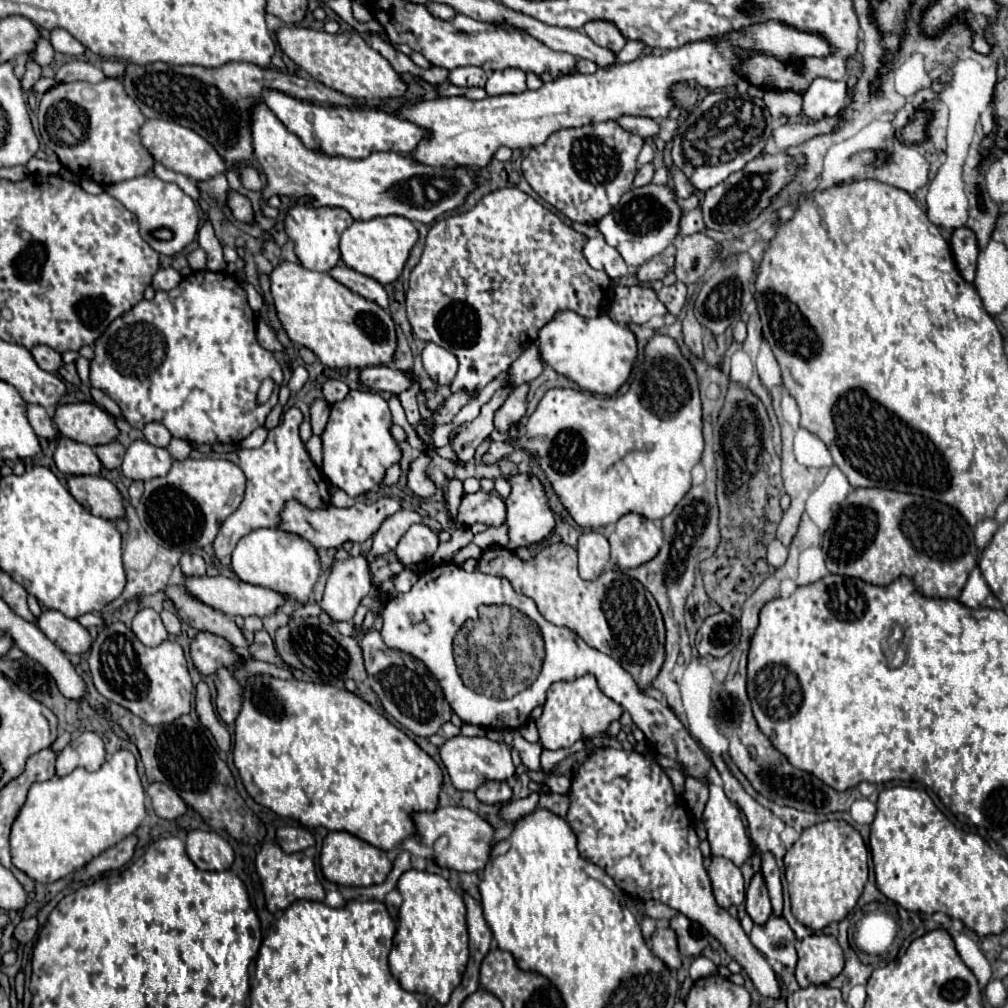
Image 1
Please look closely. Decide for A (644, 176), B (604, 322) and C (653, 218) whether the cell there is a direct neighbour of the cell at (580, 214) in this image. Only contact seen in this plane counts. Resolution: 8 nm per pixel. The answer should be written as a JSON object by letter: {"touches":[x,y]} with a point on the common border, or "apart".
{"A":{"touches":[635,176]},"B":"apart","C":{"touches":[614,205]}}

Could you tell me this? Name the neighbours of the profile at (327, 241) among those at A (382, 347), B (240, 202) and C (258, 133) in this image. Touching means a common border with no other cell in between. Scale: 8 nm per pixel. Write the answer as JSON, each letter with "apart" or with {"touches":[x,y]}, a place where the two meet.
{"A":{"touches":[311,269]},"B":"apart","C":{"touches":[327,207]}}

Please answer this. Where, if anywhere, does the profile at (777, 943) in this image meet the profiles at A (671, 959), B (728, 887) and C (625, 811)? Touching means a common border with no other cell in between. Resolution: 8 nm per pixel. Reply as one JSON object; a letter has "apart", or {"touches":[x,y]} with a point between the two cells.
{"A":"apart","B":"apart","C":{"touches":[757,948]}}

